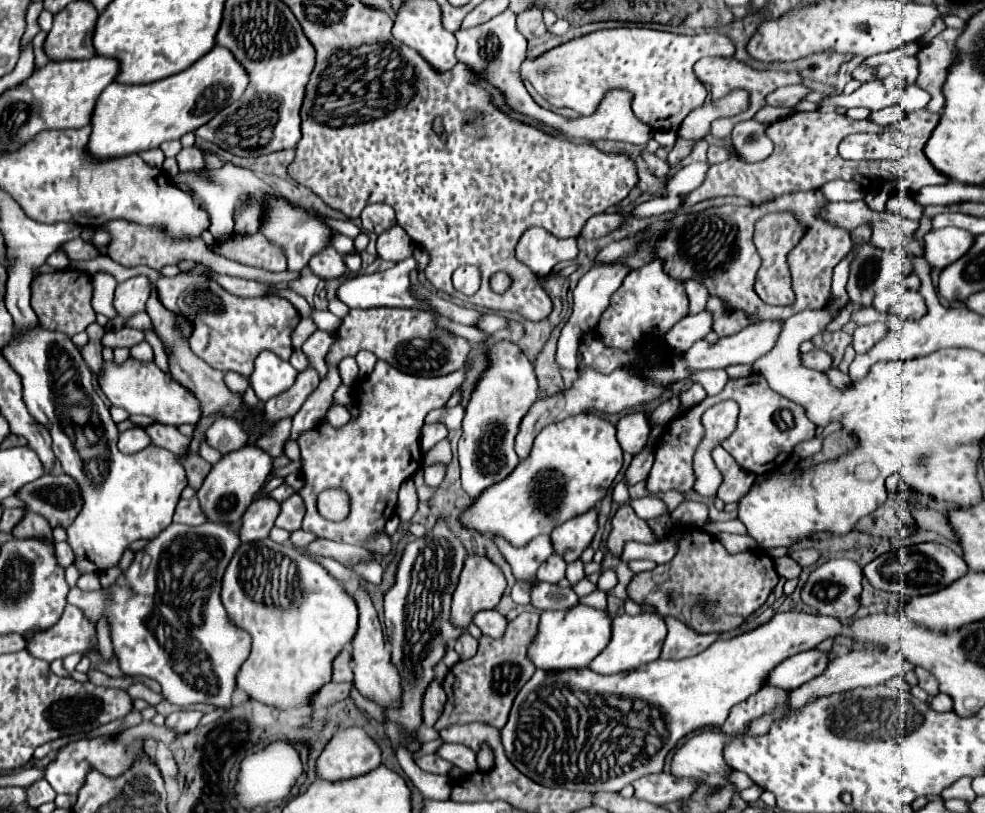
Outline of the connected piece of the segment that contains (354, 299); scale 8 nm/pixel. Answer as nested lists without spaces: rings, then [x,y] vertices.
[[[404,259],[396,263],[388,271],[380,271],[374,275],[358,275],[354,279],[348,279],[346,283],[340,285],[338,289],[338,299],[346,303],[350,309],[372,309],[372,307],[406,307],[406,309],[418,309],[436,315],[436,309],[430,307],[428,301],[418,299],[412,291],[412,281],[410,281],[410,271],[416,267],[414,259]]]

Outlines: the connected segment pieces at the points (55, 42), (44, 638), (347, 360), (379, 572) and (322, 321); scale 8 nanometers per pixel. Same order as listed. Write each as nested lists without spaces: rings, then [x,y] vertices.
[[[88,1],[70,3],[64,11],[54,15],[54,25],[44,41],[44,53],[50,61],[90,59],[92,31],[98,13]]]
[[[66,605],[60,623],[46,629],[42,635],[36,635],[36,639],[28,643],[26,649],[48,663],[72,653],[100,653],[96,641],[96,621],[88,619],[82,609]]]
[[[344,357],[338,365],[340,369],[340,377],[342,377],[342,383],[352,387],[356,381],[358,381],[358,365],[356,365],[356,359],[354,357]]]
[[[372,561],[372,563],[368,563],[368,565],[360,565],[360,567],[354,567],[354,571],[356,573],[360,573],[362,577],[366,577],[370,583],[374,583],[374,585],[380,585],[382,583],[382,575],[384,575],[384,569],[376,563],[376,561]]]
[[[314,311],[312,321],[318,325],[318,329],[324,329],[324,331],[338,331],[340,327],[340,319],[330,311]]]

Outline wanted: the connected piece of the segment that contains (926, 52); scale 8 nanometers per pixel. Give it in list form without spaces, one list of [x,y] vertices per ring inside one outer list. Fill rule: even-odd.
[[[944,29],[916,53],[916,59],[920,63],[916,85],[930,95],[926,109],[932,113],[940,113],[940,109],[944,107],[942,83],[946,79],[948,67],[954,63],[954,41],[958,35],[960,29]]]

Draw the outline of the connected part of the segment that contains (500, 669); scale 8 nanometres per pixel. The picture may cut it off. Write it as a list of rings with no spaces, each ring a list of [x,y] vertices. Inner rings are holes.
[[[524,611],[516,619],[508,623],[508,631],[502,639],[492,639],[482,635],[478,653],[468,659],[460,661],[450,669],[450,675],[444,679],[444,691],[446,691],[446,705],[438,721],[434,723],[436,731],[442,731],[450,725],[466,725],[466,723],[484,723],[492,725],[496,729],[502,729],[508,721],[508,713],[514,701],[514,695],[530,681],[534,675],[532,663],[526,659],[526,649],[532,637],[536,635],[538,627],[538,611]],[[448,681],[450,681],[450,693],[448,693]]]

